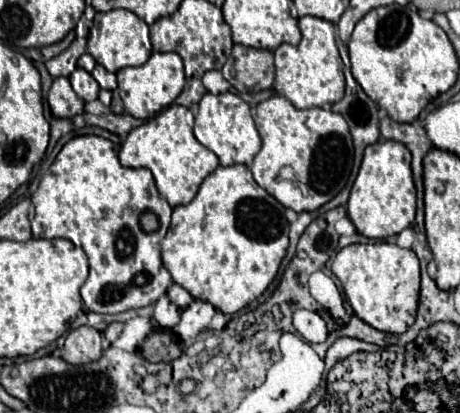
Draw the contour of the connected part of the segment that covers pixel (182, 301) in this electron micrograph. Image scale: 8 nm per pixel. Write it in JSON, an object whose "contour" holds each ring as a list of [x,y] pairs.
{"contour":[[[172,284],[170,288],[168,288],[168,298],[178,306],[178,308],[186,308],[194,298],[190,296],[190,292],[188,290],[184,290],[182,286],[178,286],[178,284]]]}

